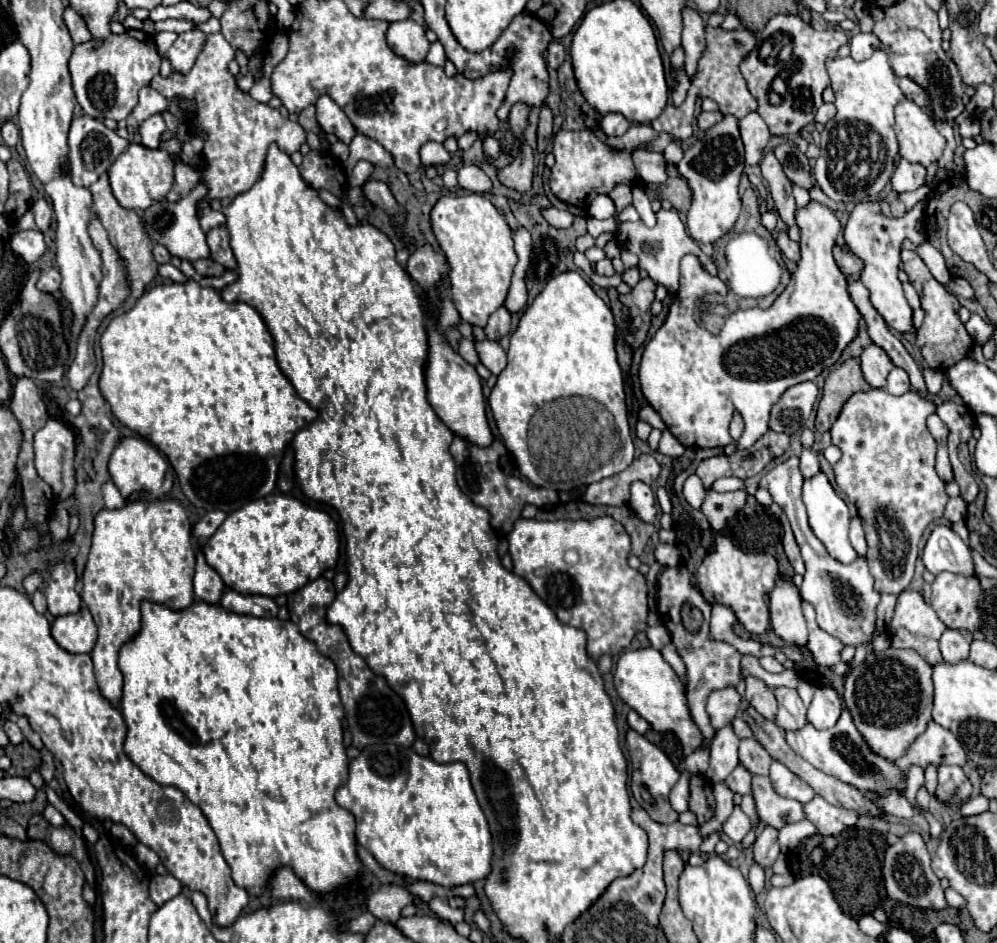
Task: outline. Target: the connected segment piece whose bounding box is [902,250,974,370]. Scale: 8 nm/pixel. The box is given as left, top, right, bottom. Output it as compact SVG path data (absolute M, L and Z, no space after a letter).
M902 250L902 266L910 278L910 284L916 288L920 302L922 302L922 310L924 310L924 322L916 332L916 346L920 348L920 352L930 368L948 370L950 366L954 366L956 362L966 358L970 354L970 348L974 346L972 336L966 332L964 324L960 322L960 316L958 316L960 302L956 300L956 296L952 292L948 292L942 284L938 284L934 280L934 276L930 274L926 264L914 250Z

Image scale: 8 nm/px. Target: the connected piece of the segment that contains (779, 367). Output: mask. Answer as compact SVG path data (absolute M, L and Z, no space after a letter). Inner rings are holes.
M810 200L806 206L796 208L796 224L800 228L802 258L798 262L796 272L792 274L794 278L792 298L788 298L786 302L780 302L782 298L778 296L776 302L766 310L748 308L748 310L732 312L730 316L726 316L724 330L720 334L710 334L698 322L698 318L694 316L694 302L700 302L706 294L724 296L728 288L718 276L708 274L696 256L686 254L680 260L680 288L670 304L664 324L644 346L638 378L640 378L644 398L660 414L668 430L686 448L714 448L714 446L724 448L732 442L736 444L738 450L750 448L768 430L768 416L772 406L778 402L778 398L790 386L806 380L814 380L826 366L832 366L840 358L848 342L856 338L860 312L856 310L848 294L848 288L846 288L848 284L844 274L840 272L840 268L832 258L836 236L842 230L836 212L816 200ZM734 410L742 414L746 424L738 440L732 440L728 434L728 424Z

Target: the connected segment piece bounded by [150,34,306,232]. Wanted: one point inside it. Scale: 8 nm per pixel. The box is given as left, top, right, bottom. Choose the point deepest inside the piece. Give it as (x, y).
(239, 130)

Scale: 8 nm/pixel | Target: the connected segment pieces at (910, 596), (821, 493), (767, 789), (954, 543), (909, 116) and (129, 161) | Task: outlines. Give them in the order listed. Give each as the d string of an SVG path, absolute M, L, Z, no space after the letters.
M904 590L904 592L898 594L894 616L892 616L890 624L888 624L888 634L890 634L892 648L914 648L928 664L942 662L940 650L938 650L938 640L940 640L940 634L944 630L946 630L944 622L936 616L936 612L932 610L932 606L924 602L924 598L922 598L920 592Z
M818 472L816 476L804 480L804 488L802 488L802 500L806 504L808 510L808 520L810 520L810 528L816 534L816 538L826 546L828 554L832 558L836 558L842 564L850 564L856 560L856 552L850 546L848 540L848 524L850 524L850 512L846 502L836 494L836 490L832 488L832 484L828 482L828 476L824 472Z
M752 774L752 796L756 802L756 810L764 824L782 828L786 824L804 820L802 804L790 798L784 798L772 790L768 776Z
M938 524L932 530L922 552L922 562L932 574L940 574L946 570L966 578L978 576L968 544L962 542L948 524Z
M906 98L898 102L894 112L894 130L900 142L900 156L904 156L908 162L918 162L922 166L936 162L946 148L946 138L934 128L930 116Z
M130 144L128 150L108 170L110 188L120 206L130 210L146 210L156 202L162 202L174 184L174 162L166 150L150 150L142 144Z

